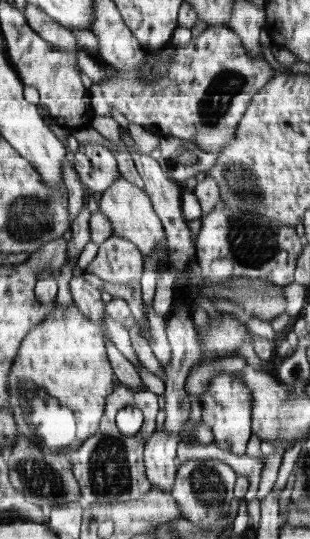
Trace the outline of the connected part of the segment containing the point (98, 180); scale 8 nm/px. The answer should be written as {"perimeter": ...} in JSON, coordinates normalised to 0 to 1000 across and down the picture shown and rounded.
{"perimeter":[[[258,267],[239,286],[239,314],[265,341],[326,360],[355,351],[377,328],[390,328],[371,288],[332,269]]]}

